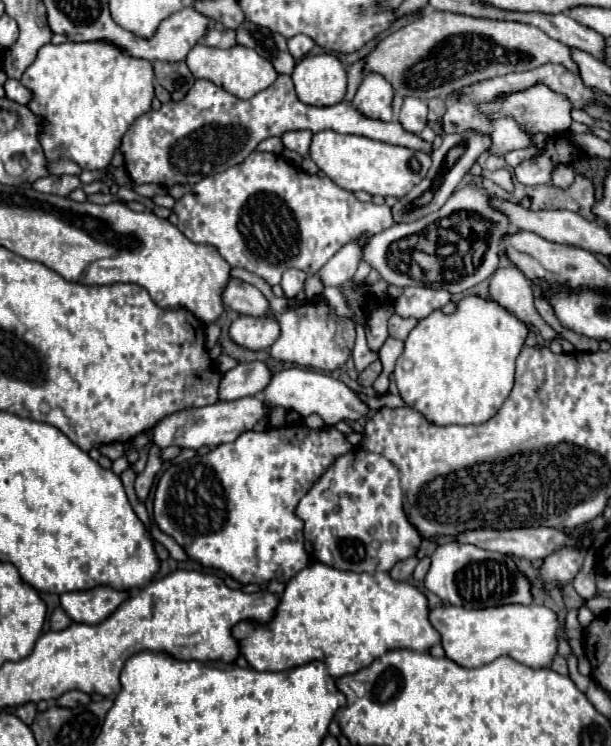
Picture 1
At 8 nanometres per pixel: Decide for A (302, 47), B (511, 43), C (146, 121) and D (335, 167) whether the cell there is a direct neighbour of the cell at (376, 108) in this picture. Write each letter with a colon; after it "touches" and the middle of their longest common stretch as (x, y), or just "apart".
A: apart
B: touches (384, 78)
C: touches (370, 118)
D: apart

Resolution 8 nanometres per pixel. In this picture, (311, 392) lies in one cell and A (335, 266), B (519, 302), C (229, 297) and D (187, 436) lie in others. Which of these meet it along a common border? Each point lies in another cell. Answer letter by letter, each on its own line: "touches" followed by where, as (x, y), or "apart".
A: apart
B: apart
C: apart
D: touches (263, 404)

